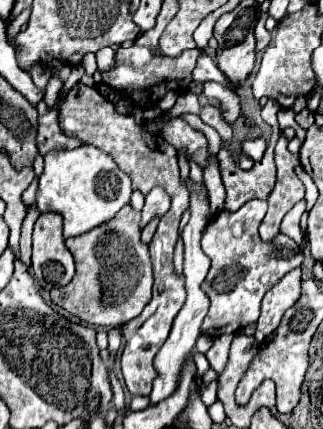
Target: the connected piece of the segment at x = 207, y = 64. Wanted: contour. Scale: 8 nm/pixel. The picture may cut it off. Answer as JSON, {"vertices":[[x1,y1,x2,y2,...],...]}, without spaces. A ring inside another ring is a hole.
{"vertices":[[201,51,201,57,197,59,195,71,193,71,193,81,199,81,199,83,215,81,225,85,225,89,235,91,235,87,233,87,233,85,229,85,229,81,227,81,224,74,219,71,217,63,213,61,205,51]]}

